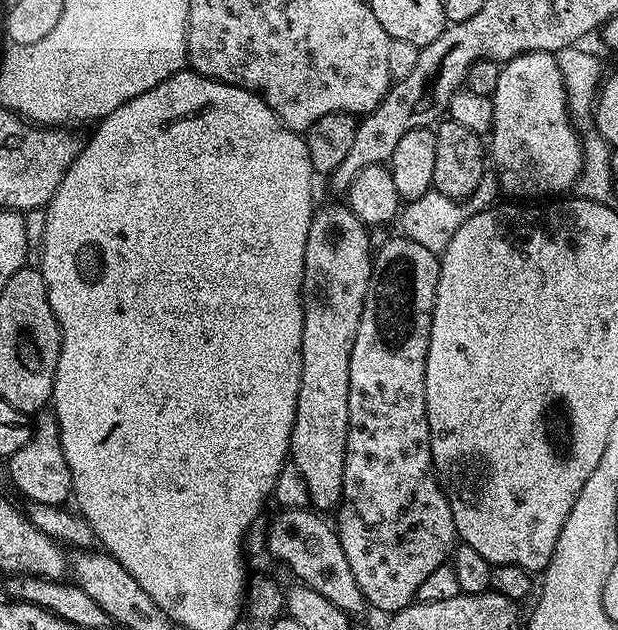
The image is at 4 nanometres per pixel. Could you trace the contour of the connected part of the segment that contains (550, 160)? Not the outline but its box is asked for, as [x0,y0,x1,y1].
[489,52,583,199]

